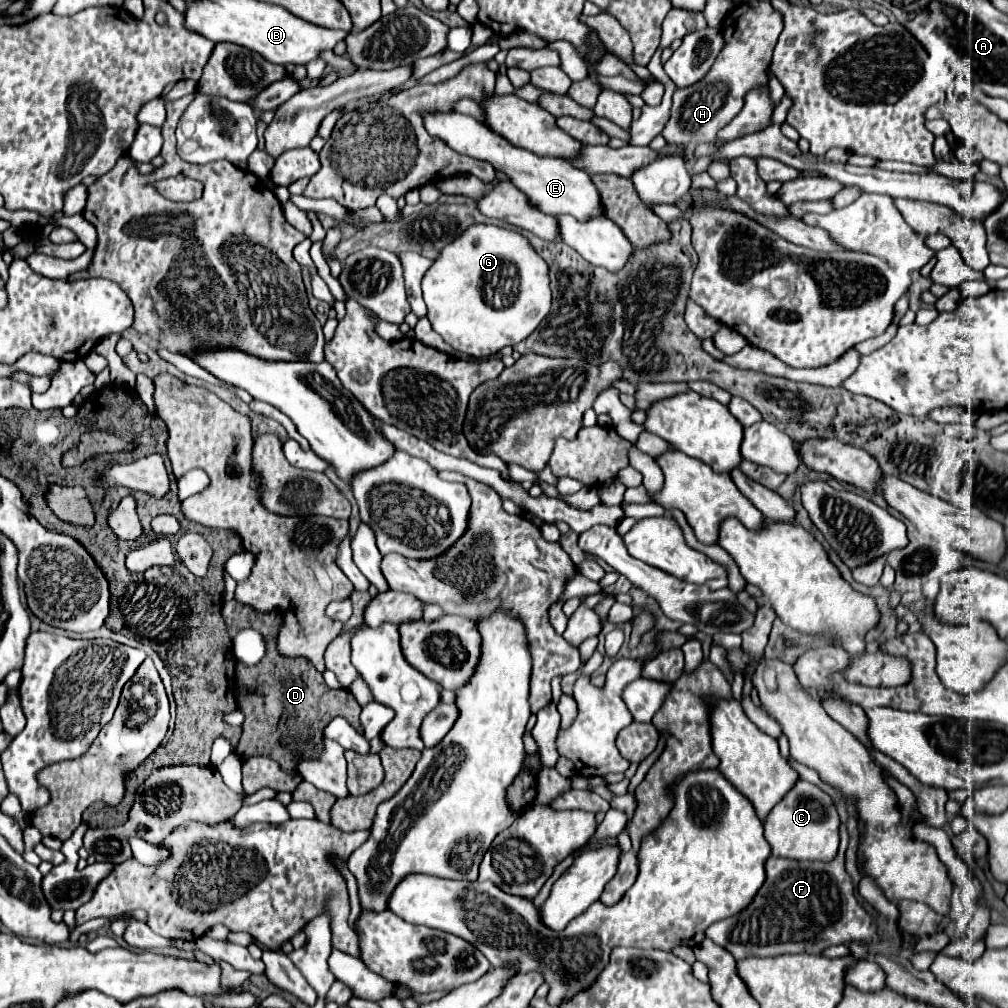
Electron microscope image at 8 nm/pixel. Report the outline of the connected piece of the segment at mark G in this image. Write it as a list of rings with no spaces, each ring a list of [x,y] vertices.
[[[471,225],[463,235],[453,239],[425,273],[421,287],[433,329],[453,349],[471,357],[491,357],[507,345],[527,339],[551,309],[547,263],[523,235],[497,225]]]

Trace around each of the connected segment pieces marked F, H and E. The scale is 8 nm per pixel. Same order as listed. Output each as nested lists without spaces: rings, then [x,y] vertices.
[[[841,827],[841,845],[835,861],[793,861],[769,857],[765,861],[767,879],[741,913],[713,923],[705,937],[727,949],[735,959],[775,957],[783,953],[821,953],[829,945],[849,941],[875,941],[879,927],[855,897],[855,885],[845,871],[845,851],[849,835]]]
[[[749,1],[737,5],[721,25],[725,37],[725,49],[717,57],[711,71],[699,83],[677,89],[673,95],[671,117],[661,131],[667,143],[681,145],[681,157],[693,161],[693,147],[701,143],[711,143],[717,131],[723,129],[741,111],[743,97],[749,89],[767,83],[765,69],[769,67],[777,37],[783,31],[783,17],[767,1]]]
[[[441,111],[423,113],[423,125],[429,135],[445,141],[453,151],[467,155],[467,157],[475,157],[479,161],[487,161],[497,171],[505,173],[509,177],[509,181],[521,193],[527,195],[527,201],[533,207],[541,209],[543,213],[547,213],[547,215],[569,213],[569,215],[577,217],[579,221],[587,221],[589,217],[603,215],[599,193],[597,193],[591,177],[579,169],[575,169],[567,161],[563,161],[563,159],[559,161],[557,157],[539,157],[535,153],[529,153],[527,149],[517,149],[509,141],[499,137],[497,133],[491,133],[489,129],[485,129],[485,125],[481,125],[477,119],[473,119],[469,115],[461,115],[457,111],[453,111],[453,113],[441,113]]]

